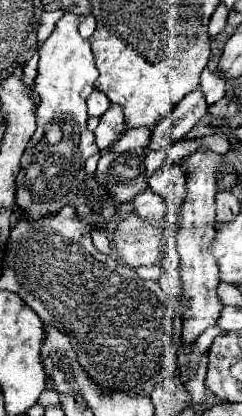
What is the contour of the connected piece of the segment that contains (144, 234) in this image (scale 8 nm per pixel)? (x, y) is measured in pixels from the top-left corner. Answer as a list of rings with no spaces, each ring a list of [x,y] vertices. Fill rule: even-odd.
[[[127,214],[117,228],[115,242],[125,264],[137,268],[143,264],[159,264],[161,254],[159,226],[151,226],[137,214]]]

